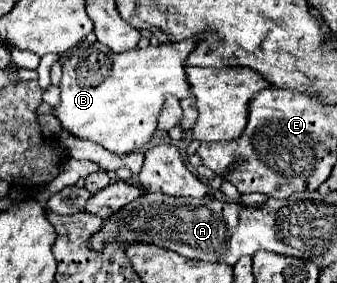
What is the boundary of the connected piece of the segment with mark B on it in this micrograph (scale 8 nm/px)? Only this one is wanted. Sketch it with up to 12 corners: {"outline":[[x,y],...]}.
{"outline":[[195,39],[77,45],[55,117],[113,153],[149,143],[193,97]]}

